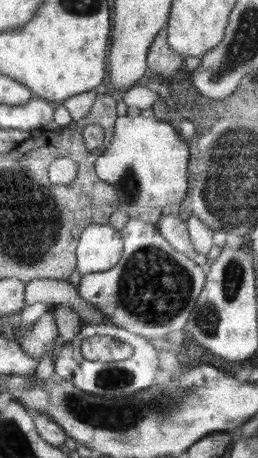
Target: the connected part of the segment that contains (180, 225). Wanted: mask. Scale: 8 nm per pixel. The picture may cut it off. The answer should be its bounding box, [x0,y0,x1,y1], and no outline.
[155,212,211,268]

